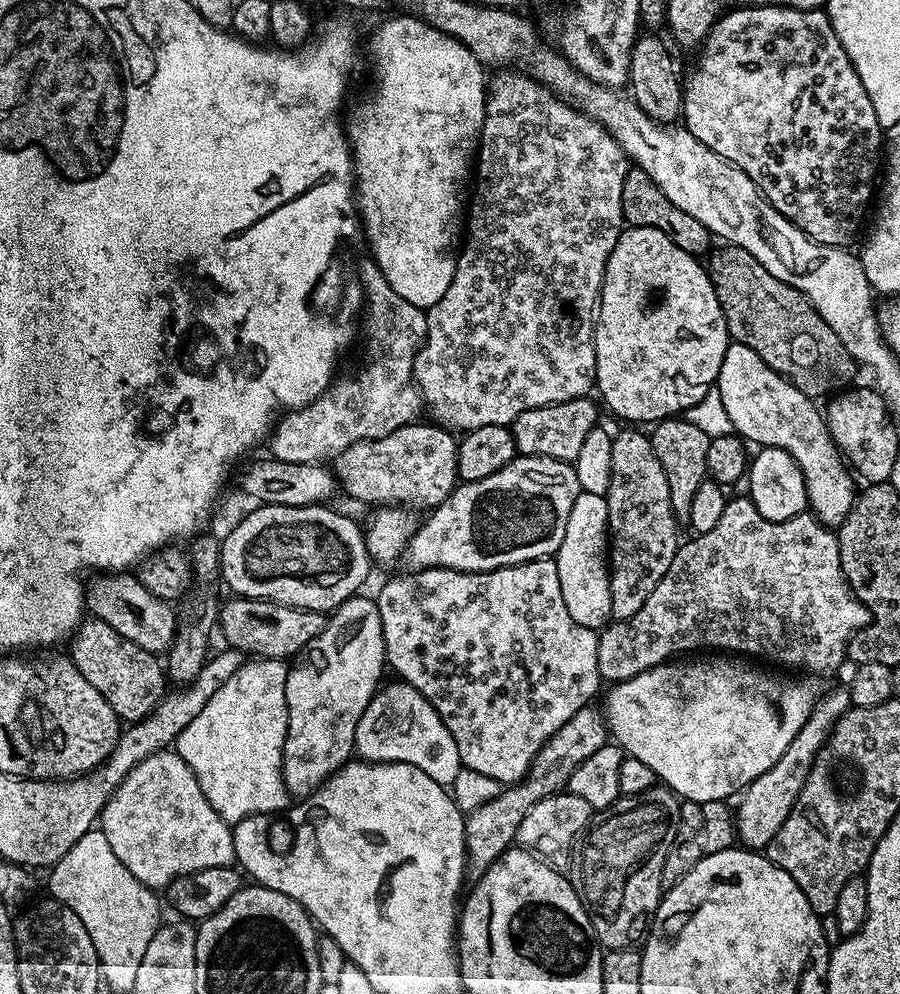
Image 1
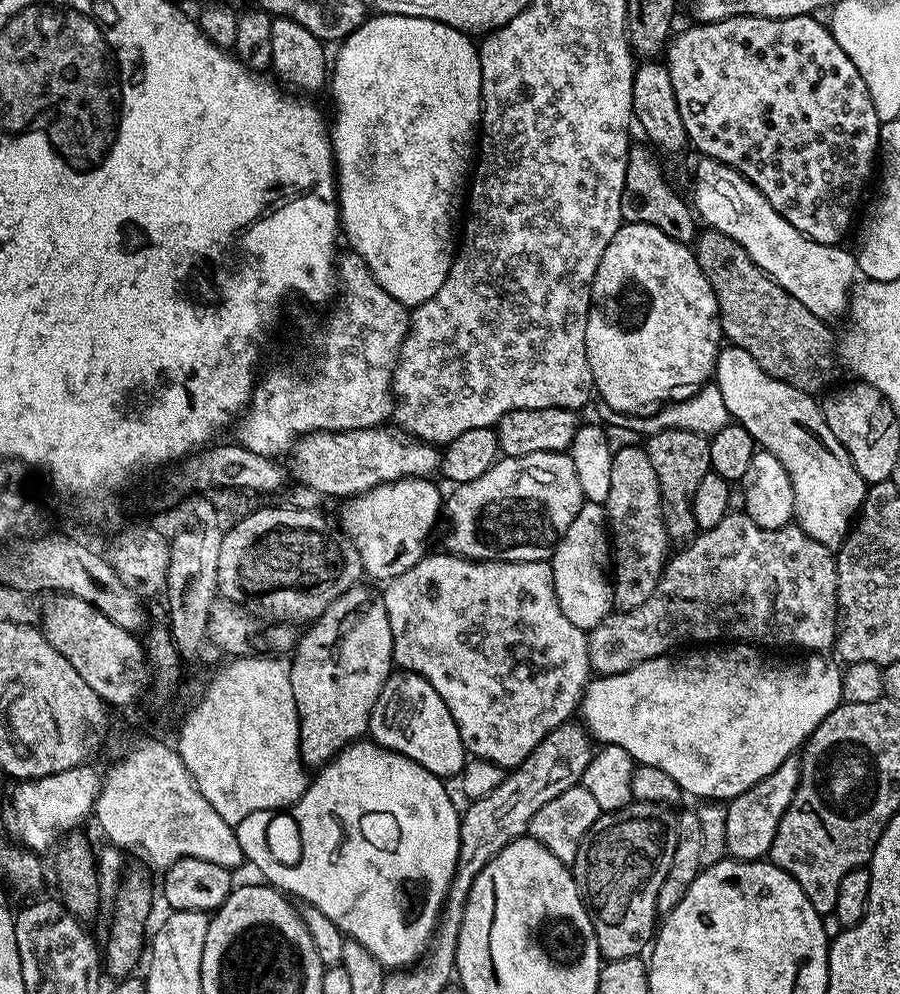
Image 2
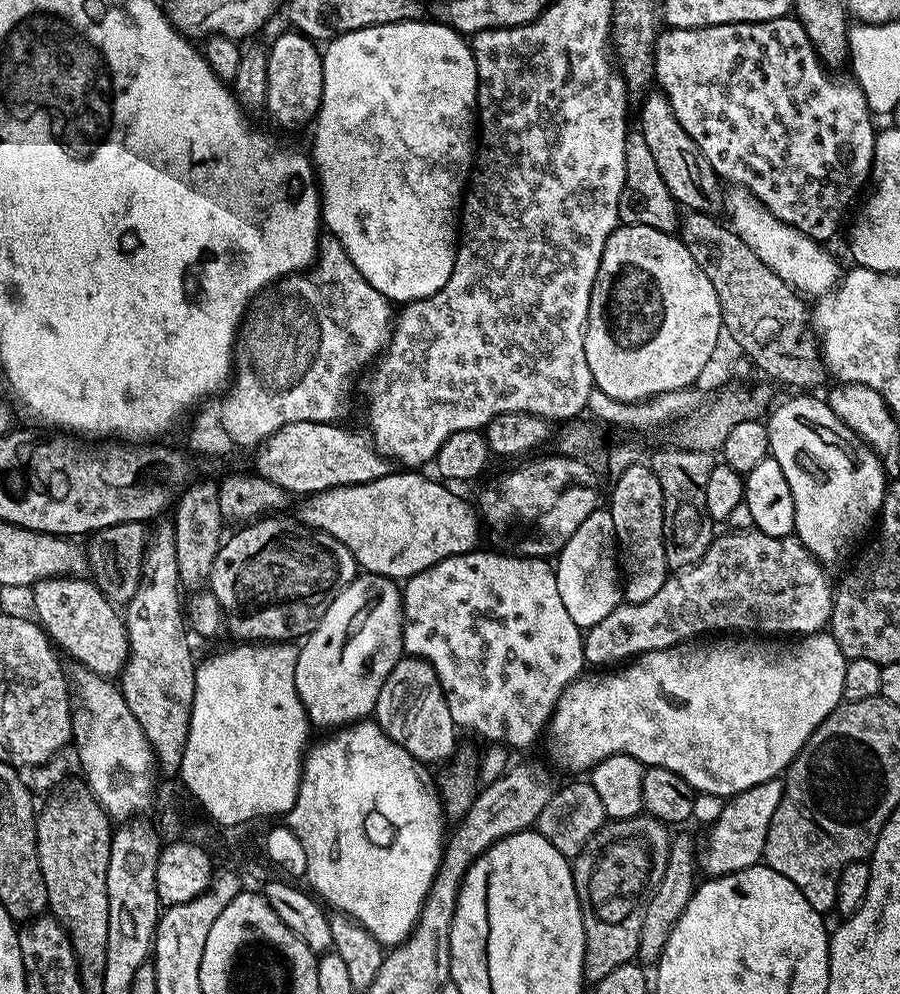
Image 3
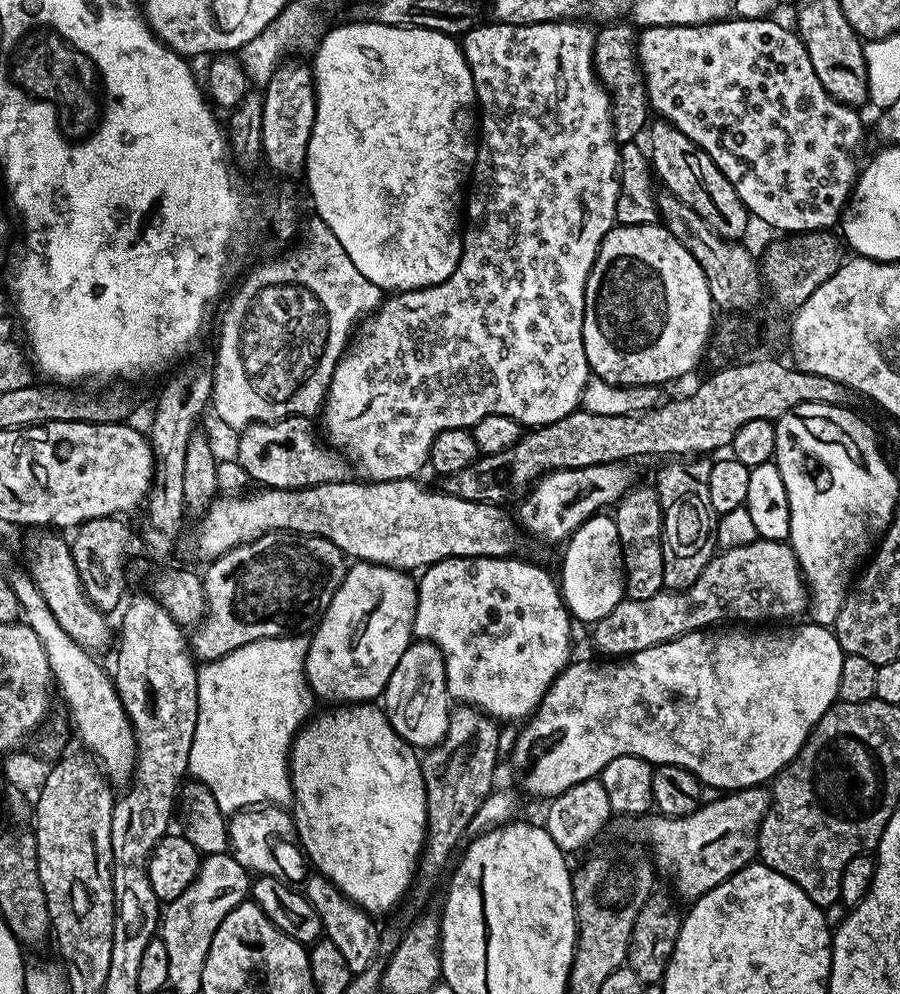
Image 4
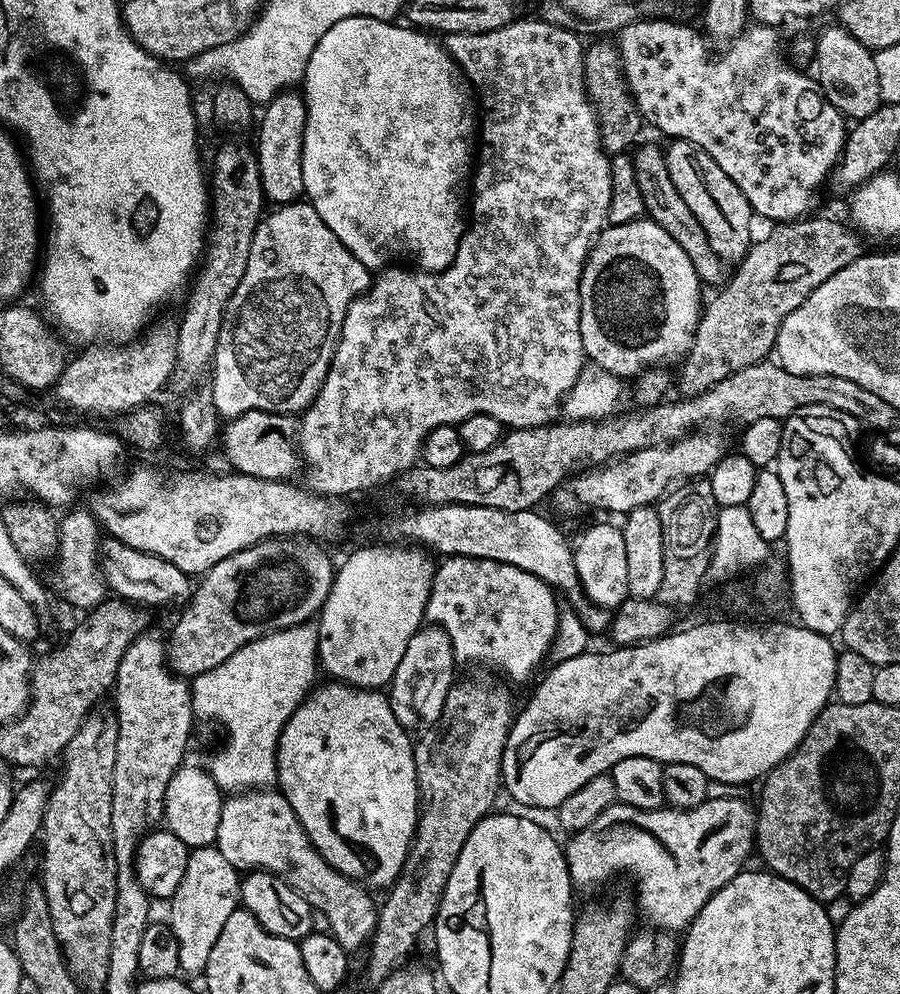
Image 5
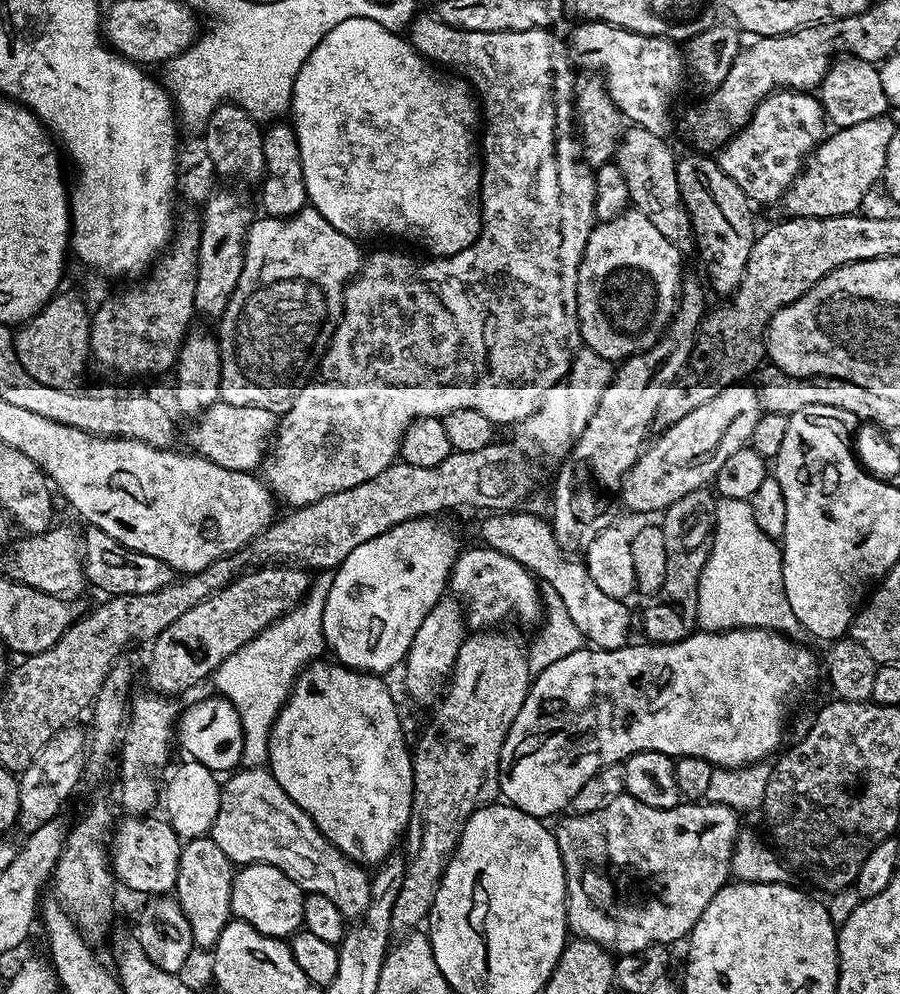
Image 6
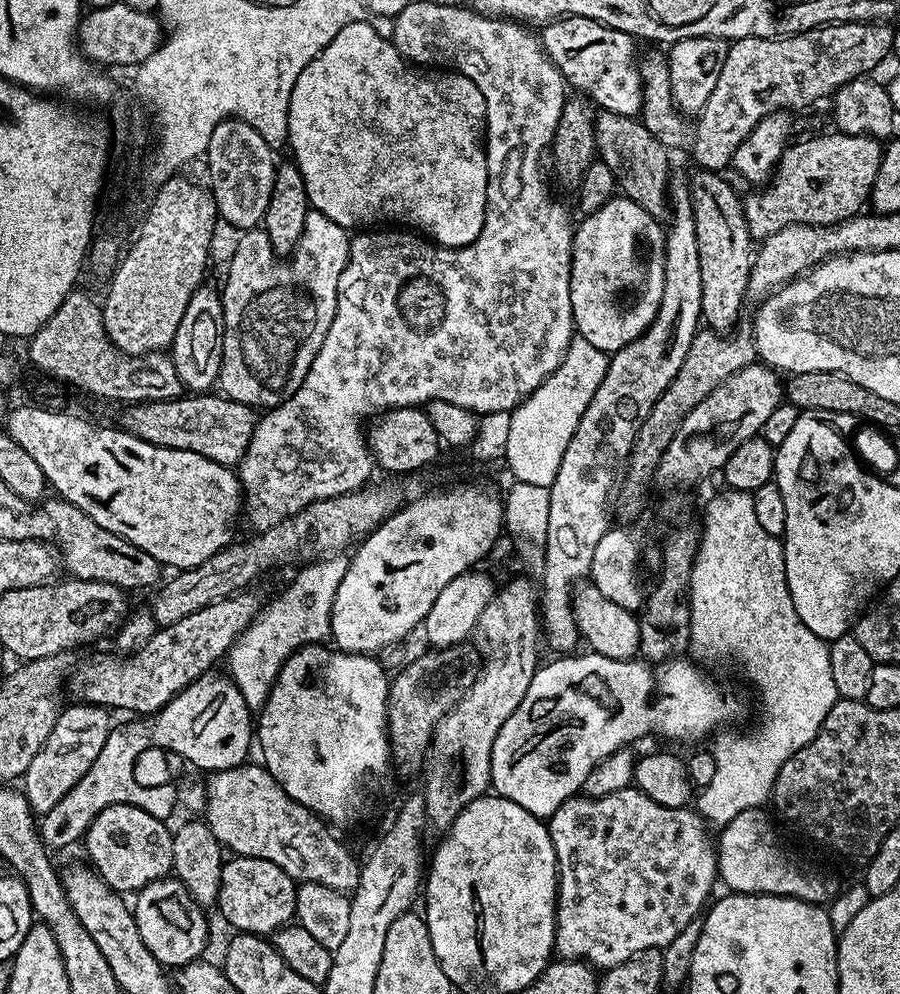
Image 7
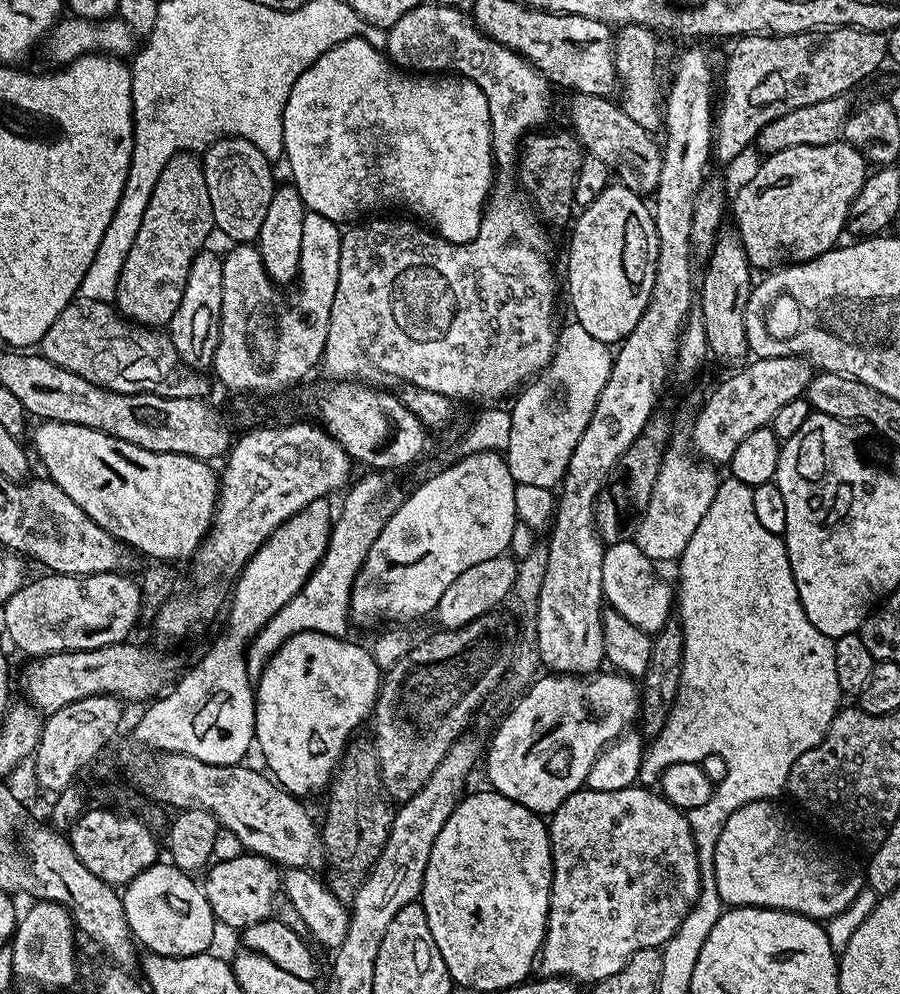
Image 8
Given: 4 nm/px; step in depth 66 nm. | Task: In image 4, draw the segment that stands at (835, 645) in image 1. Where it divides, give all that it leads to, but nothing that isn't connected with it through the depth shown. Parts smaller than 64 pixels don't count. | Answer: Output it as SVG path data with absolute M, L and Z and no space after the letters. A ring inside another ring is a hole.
M756 539L746 546L723 549L713 555L712 561L698 574L698 578L689 588L679 590L661 590L654 598L645 600L629 600L618 602L606 618L591 625L592 644L604 655L604 658L623 658L633 656L636 652L646 650L650 646L658 646L670 642L674 638L684 636L688 632L698 632L723 625L725 622L748 622L744 620L776 620L772 622L788 622L793 618L805 615L809 607L808 590L804 576L800 573L800 564L791 544L782 540Z

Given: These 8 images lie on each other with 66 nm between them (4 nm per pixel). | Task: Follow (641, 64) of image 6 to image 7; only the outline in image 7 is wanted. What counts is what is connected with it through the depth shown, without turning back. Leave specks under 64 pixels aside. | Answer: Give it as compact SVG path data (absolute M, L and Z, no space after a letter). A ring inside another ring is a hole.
M565 16L562 20L554 20L551 24L543 25L539 37L546 54L554 62L554 66L558 66L558 70L564 76L564 83L569 89L587 96L597 109L613 112L619 116L639 117L641 115L644 107L644 83L640 81L638 51L636 52L638 44L630 34L622 30L614 30L590 18Z

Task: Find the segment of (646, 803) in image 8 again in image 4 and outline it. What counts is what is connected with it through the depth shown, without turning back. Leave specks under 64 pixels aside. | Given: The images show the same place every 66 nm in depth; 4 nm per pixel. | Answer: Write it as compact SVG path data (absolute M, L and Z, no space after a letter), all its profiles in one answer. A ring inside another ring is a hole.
M767 787L741 788L739 792L730 792L721 795L721 800L712 800L701 803L698 810L689 816L662 816L659 814L645 814L631 821L636 831L635 839L643 842L650 849L650 855L655 867L661 873L669 872L676 883L676 892L685 896L688 902L696 900L702 894L714 890L722 882L726 882L738 870L757 859L758 834L760 823L768 812L770 792Z

